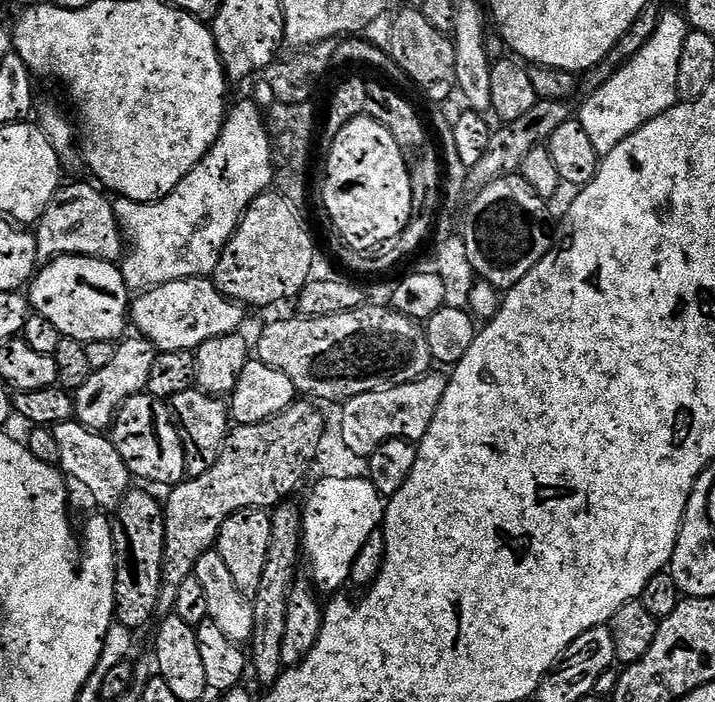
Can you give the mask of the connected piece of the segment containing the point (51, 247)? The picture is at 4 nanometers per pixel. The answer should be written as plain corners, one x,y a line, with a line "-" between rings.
65,183
49,202
48,209
34,228
36,254
41,261
56,260
59,256
89,256
95,260
116,262
125,255
126,236
113,201
108,201
109,197
96,188
88,184

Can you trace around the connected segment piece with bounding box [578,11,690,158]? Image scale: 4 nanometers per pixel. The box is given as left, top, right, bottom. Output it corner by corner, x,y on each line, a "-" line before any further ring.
661,11
656,22
656,29
646,42
646,46
642,46
642,50
633,54
621,68
617,68
615,74
601,88
594,90
587,97
588,101
581,106
578,119
582,130
586,130
590,143
593,144
594,150
601,158
608,156
610,150
614,150
614,146
618,146
626,138
630,138
630,134
634,134
639,128
662,115
663,112
671,110
678,102
679,62
682,59
683,42
689,31
690,25
681,13
679,16
676,12
663,13

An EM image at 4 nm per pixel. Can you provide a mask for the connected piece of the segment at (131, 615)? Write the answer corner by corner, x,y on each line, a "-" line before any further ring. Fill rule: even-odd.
144,496
137,502
136,512
124,524
124,536
128,539
128,548
132,551
132,560
128,560
119,565
119,583
116,585
116,614
115,619
122,626
139,630
144,628
152,620
152,615
157,615
160,602
160,590
164,575
162,574
162,558
164,557
164,514
161,505
155,504
150,497

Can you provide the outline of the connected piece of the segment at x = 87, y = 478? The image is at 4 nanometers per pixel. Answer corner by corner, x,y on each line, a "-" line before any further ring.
75,418
56,425
52,433
54,442
58,442
59,471
73,485
81,484
92,495
93,502
100,507
97,509
108,510
104,508
118,507
128,492
128,483
133,483
134,477
129,472
126,462
122,462
122,454
118,454
111,439
107,435
92,432

